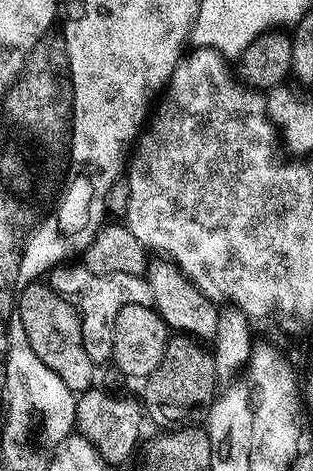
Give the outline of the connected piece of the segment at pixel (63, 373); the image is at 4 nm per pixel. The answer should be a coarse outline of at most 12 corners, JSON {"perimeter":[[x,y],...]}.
{"perimeter":[[33,284],[18,309],[38,360],[74,392],[93,385],[77,311]]}

